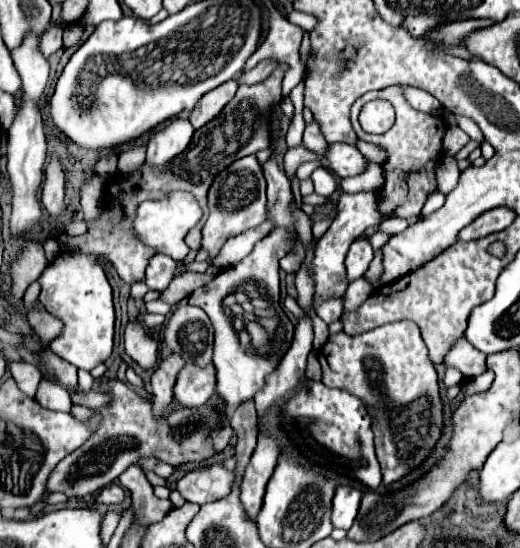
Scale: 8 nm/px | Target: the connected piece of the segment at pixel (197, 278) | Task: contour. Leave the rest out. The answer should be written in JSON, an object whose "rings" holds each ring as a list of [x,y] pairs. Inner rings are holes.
{"rings":[[[209,266],[209,270],[205,274],[185,272],[185,274],[173,278],[173,282],[169,284],[169,288],[162,292],[160,298],[171,306],[176,305],[179,300],[187,298],[195,288],[205,286],[215,274],[217,274],[217,268],[215,266]]]}

